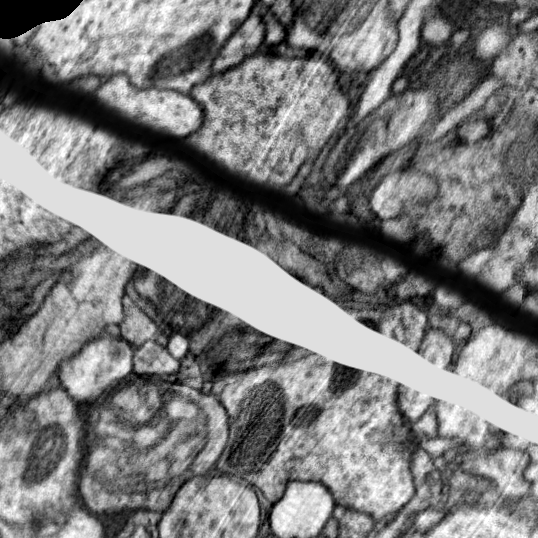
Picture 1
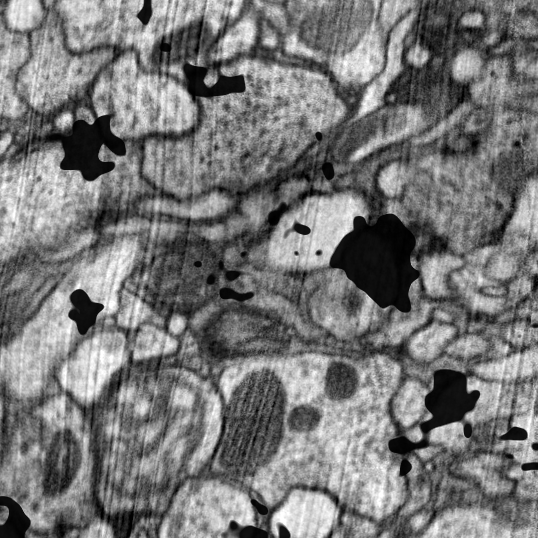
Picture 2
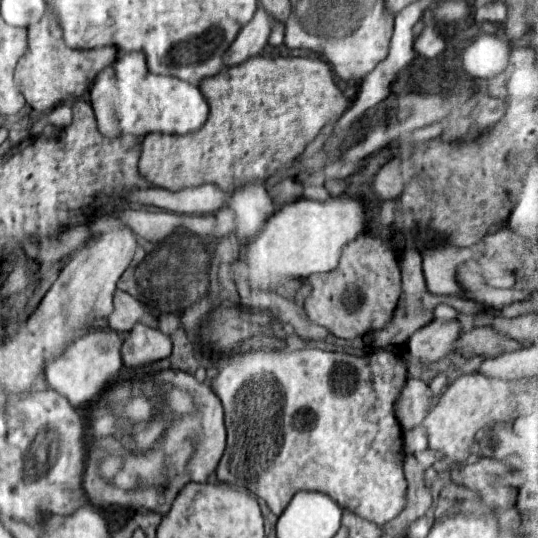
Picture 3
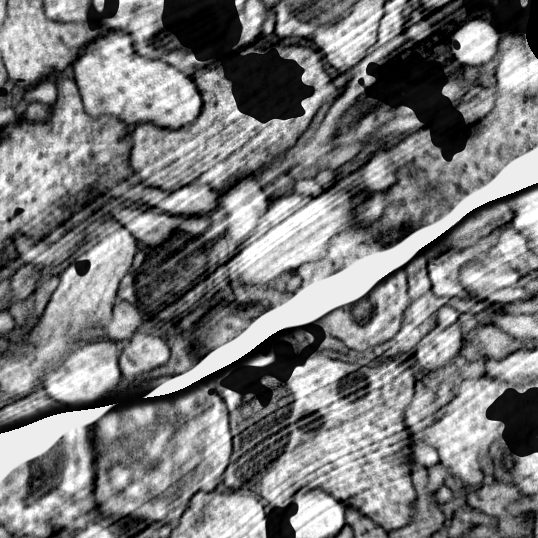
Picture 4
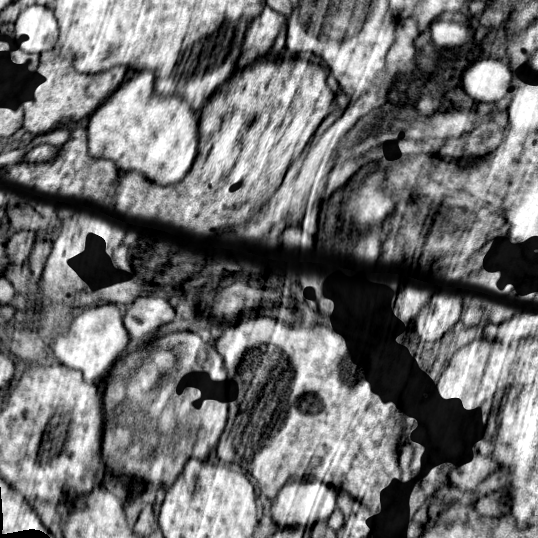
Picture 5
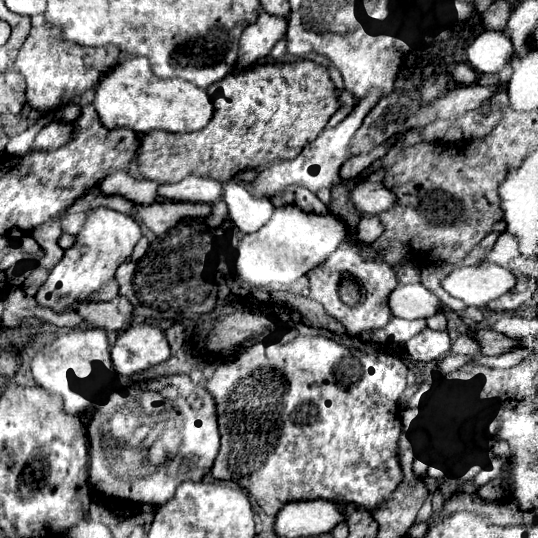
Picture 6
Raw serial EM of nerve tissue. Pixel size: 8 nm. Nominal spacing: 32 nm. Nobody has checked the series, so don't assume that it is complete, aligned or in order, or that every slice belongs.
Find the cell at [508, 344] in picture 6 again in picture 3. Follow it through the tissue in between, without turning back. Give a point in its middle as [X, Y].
[482, 342]

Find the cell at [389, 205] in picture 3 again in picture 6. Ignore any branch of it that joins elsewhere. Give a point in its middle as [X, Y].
[371, 230]

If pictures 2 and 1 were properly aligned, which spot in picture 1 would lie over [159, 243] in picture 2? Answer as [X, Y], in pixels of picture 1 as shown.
[184, 181]

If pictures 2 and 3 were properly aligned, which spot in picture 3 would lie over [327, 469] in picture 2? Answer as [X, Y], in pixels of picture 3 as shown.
[328, 471]

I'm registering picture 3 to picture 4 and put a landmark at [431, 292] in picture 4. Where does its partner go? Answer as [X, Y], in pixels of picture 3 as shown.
[426, 289]

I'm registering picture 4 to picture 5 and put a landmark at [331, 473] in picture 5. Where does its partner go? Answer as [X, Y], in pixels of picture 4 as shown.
[337, 487]

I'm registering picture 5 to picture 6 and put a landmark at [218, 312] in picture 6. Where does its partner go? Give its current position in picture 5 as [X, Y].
[215, 285]

